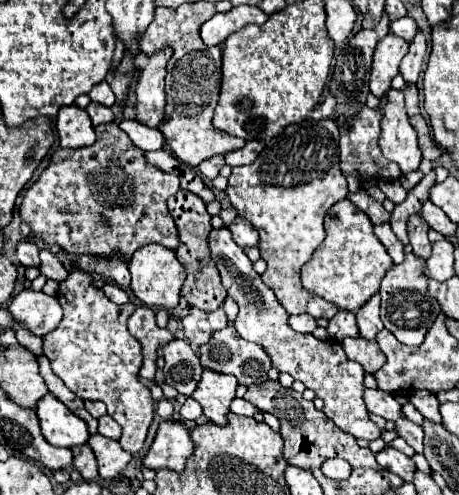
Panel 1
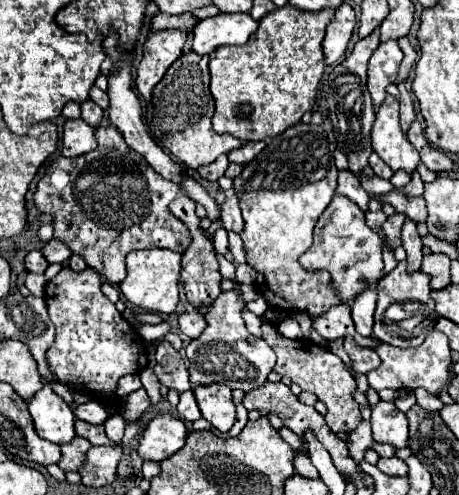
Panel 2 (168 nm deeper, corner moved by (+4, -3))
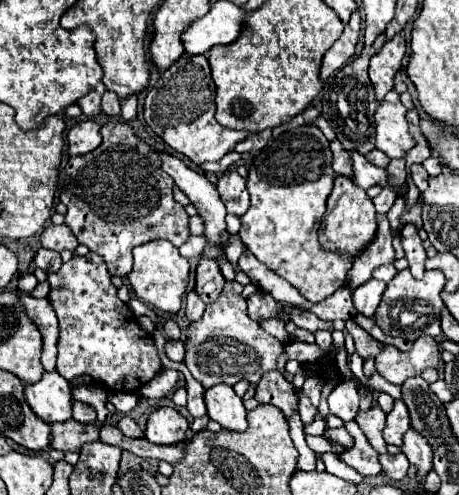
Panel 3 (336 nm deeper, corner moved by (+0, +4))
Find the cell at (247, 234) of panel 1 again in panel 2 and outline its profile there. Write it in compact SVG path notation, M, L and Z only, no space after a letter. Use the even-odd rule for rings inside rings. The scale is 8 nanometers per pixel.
M230 195L222 205L220 205L220 215L222 215L222 225L226 231L236 231L240 233L244 229L244 221L240 215L240 205L238 197Z

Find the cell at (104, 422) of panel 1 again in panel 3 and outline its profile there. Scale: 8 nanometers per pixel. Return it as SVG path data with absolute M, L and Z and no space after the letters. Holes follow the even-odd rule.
M122 416L120 422L118 422L118 428L122 430L124 436L130 436L130 438L140 438L140 436L144 436L142 430L140 430L140 426L138 426L130 416Z

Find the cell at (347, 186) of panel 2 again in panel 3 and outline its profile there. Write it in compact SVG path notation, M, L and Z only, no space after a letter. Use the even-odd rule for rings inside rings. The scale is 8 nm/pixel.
M334 140L330 144L330 150L334 154L334 162L332 162L334 172L352 180L352 160L350 160L350 152L344 150L344 146L338 140Z

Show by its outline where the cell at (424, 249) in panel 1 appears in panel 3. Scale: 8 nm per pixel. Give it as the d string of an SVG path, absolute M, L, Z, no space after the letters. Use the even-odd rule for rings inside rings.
M408 224L406 228L402 228L402 246L408 258L408 268L412 272L414 278L422 278L424 276L424 260L426 260L426 250L422 246L422 240L418 236L418 230L414 224Z

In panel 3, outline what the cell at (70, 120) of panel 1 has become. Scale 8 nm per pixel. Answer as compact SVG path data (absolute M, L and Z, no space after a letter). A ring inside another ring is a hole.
M88 118L80 120L68 132L68 154L70 156L86 154L86 152L98 148L100 142L102 142L100 124L94 120L88 120Z

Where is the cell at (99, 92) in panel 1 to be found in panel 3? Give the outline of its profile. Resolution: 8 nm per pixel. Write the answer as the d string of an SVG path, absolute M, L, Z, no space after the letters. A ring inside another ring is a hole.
M102 92L102 112L108 116L120 114L120 98L116 98L114 92Z

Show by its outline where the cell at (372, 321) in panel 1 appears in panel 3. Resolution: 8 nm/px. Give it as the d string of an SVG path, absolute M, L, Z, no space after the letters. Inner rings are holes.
M368 280L366 284L362 284L360 288L354 290L354 304L356 304L356 310L368 318L374 316L378 304L380 304L380 298L382 298L382 292L386 290L386 282L382 280Z

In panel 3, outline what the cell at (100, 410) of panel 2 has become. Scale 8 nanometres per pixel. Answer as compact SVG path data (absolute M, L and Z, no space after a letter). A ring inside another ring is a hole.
M74 402L74 414L72 414L72 418L78 420L78 422L84 422L84 424L92 424L92 422L96 422L96 410L90 404Z

